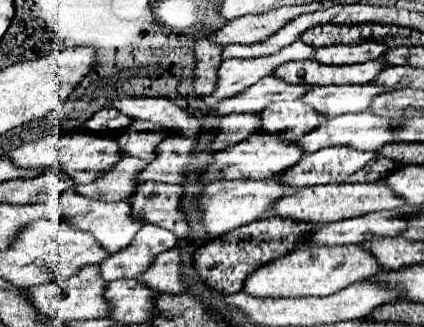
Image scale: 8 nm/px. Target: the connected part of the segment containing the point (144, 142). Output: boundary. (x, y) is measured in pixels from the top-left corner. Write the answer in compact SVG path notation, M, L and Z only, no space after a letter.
M129 130L117 136L117 142L121 142L121 150L125 150L127 156L139 156L143 160L153 160L161 140L163 140L163 130L157 134L137 134Z

